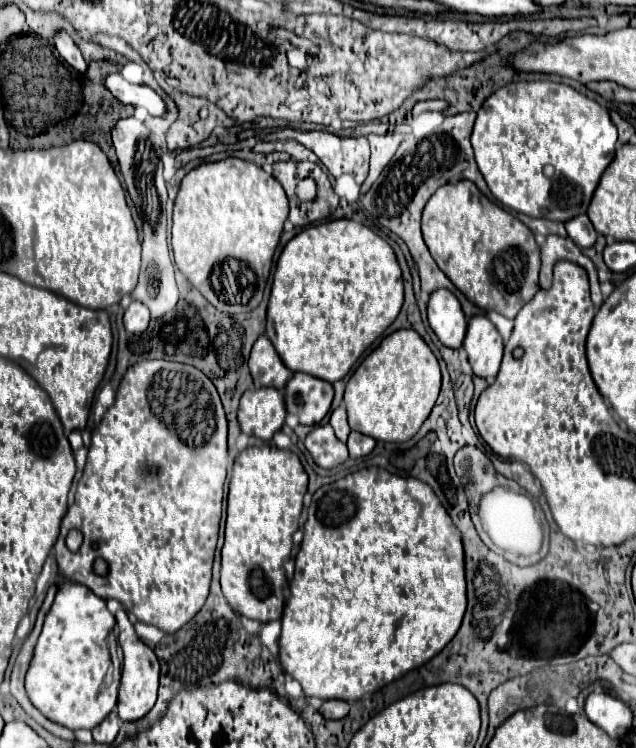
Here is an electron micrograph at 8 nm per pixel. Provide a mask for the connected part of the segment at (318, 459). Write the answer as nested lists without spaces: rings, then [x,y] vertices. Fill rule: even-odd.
[[[329,424],[317,426],[305,438],[305,448],[313,456],[313,462],[321,468],[335,468],[347,460],[347,446],[337,440]]]

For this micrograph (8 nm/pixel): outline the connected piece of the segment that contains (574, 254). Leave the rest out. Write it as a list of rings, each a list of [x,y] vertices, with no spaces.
[[[547,236],[545,244],[541,246],[541,272],[539,272],[539,286],[543,290],[551,288],[551,280],[553,280],[553,266],[559,260],[571,260],[579,266],[583,266],[589,274],[589,282],[591,282],[591,300],[595,304],[595,308],[601,306],[604,301],[599,290],[599,282],[597,282],[597,270],[593,266],[593,262],[579,250],[579,246],[569,240],[569,238],[561,238],[561,236]]]

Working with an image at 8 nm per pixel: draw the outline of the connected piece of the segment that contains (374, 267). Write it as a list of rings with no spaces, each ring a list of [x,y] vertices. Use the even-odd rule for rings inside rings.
[[[341,218],[305,228],[283,248],[273,276],[265,334],[291,372],[305,372],[333,384],[341,380],[365,348],[391,326],[401,304],[403,278],[391,246],[367,226]]]

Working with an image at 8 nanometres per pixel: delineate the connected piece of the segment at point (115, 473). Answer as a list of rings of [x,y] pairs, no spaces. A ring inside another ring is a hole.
[[[145,360],[135,364],[133,368],[127,370],[117,398],[115,398],[115,406],[111,406],[101,424],[93,430],[93,438],[91,438],[91,446],[89,446],[89,456],[87,456],[87,464],[83,470],[83,476],[77,484],[77,492],[75,492],[75,504],[67,510],[67,514],[63,516],[61,522],[61,534],[55,542],[55,558],[59,564],[61,574],[65,574],[67,578],[71,578],[73,582],[79,582],[83,586],[87,586],[89,590],[93,590],[93,594],[97,594],[103,600],[115,598],[123,604],[123,608],[127,612],[131,612],[139,622],[157,626],[159,630],[173,634],[179,628],[183,628],[205,604],[205,598],[209,594],[209,582],[211,582],[211,566],[213,566],[213,552],[215,552],[217,544],[217,532],[219,532],[219,520],[221,520],[221,500],[223,500],[223,484],[225,484],[225,476],[227,476],[227,468],[225,468],[225,458],[228,457],[227,436],[228,436],[228,422],[225,420],[225,412],[219,400],[219,394],[215,390],[215,386],[211,384],[211,380],[195,370],[193,366],[187,364],[175,364],[175,362],[163,362],[163,360]],[[151,406],[157,406],[157,416],[153,414]],[[77,528],[83,534],[83,544],[79,548],[77,554],[69,552],[65,548],[65,534]],[[93,544],[97,544],[99,548],[95,550]],[[101,556],[109,570],[105,576],[97,576],[93,570],[93,560]]]

